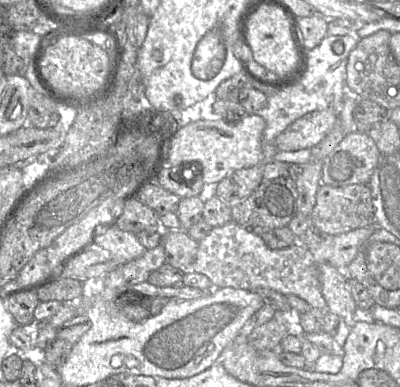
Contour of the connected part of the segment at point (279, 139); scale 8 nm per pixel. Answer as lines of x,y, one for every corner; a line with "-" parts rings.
334,109
317,110
288,125
275,139
278,151
312,148
331,131
337,121

